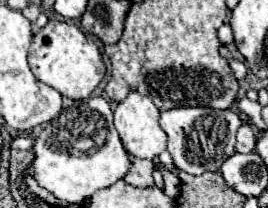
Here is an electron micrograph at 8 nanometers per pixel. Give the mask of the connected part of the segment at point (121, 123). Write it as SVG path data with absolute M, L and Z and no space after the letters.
M130 91L124 101L114 107L114 125L122 139L122 145L140 159L154 159L166 149L166 133L160 127L160 111L152 103L150 97L140 95L138 91Z

